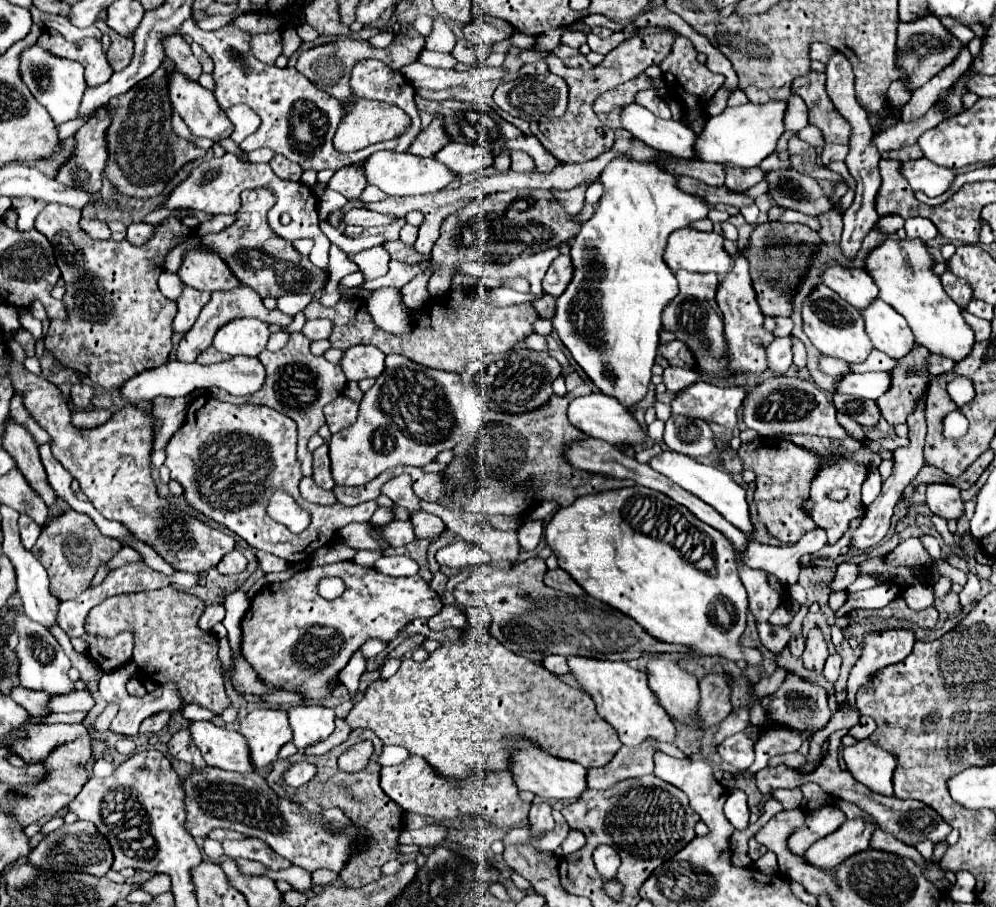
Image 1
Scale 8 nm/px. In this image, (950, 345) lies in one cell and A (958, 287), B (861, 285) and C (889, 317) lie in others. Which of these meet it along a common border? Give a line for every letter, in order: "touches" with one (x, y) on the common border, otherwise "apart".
A: touches (949, 295)
B: touches (872, 279)
C: touches (900, 314)

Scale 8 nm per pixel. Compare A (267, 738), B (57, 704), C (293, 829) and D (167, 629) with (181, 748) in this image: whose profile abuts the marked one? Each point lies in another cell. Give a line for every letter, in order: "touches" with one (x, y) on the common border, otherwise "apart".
A: apart
B: apart
C: touches (198, 770)
D: apart

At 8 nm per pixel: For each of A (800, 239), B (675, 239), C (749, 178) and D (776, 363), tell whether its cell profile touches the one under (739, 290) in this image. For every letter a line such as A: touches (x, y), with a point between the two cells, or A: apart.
A: touches (752, 283)
B: touches (726, 249)
C: apart
D: touches (765, 354)

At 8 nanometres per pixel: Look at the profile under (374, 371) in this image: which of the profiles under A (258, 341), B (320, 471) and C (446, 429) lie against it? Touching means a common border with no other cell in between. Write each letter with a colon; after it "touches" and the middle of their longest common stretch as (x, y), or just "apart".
A: apart
B: apart
C: touches (383, 368)

